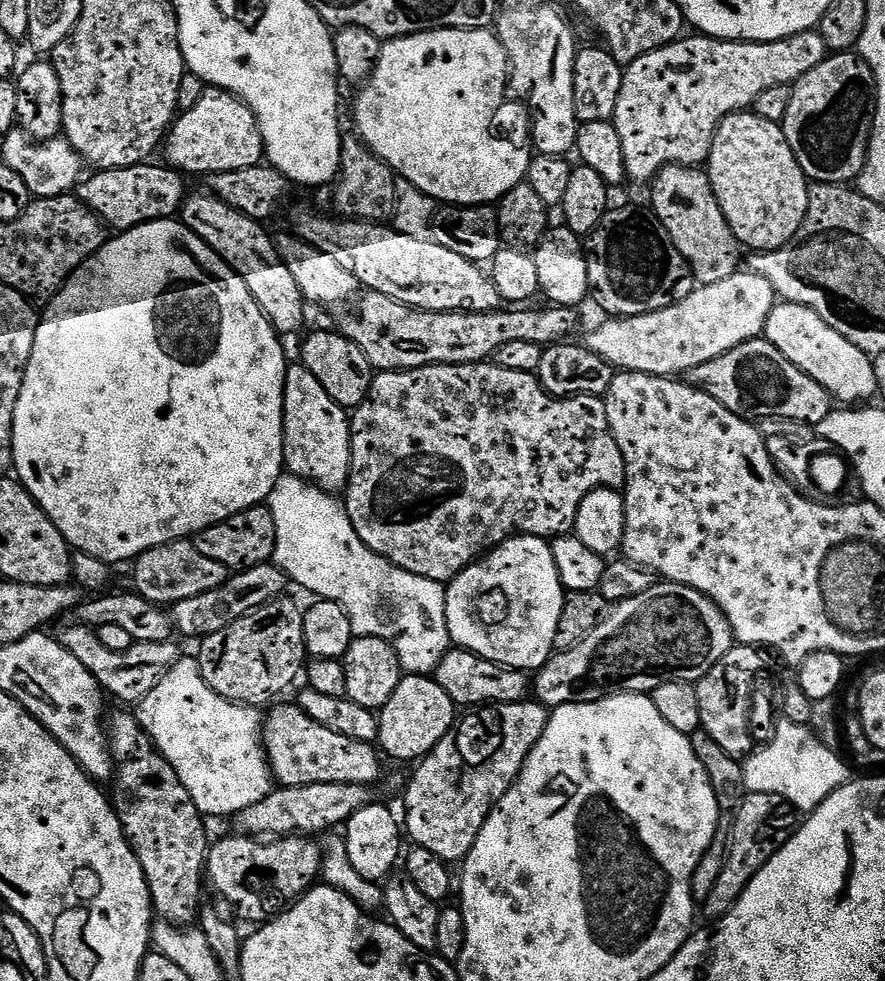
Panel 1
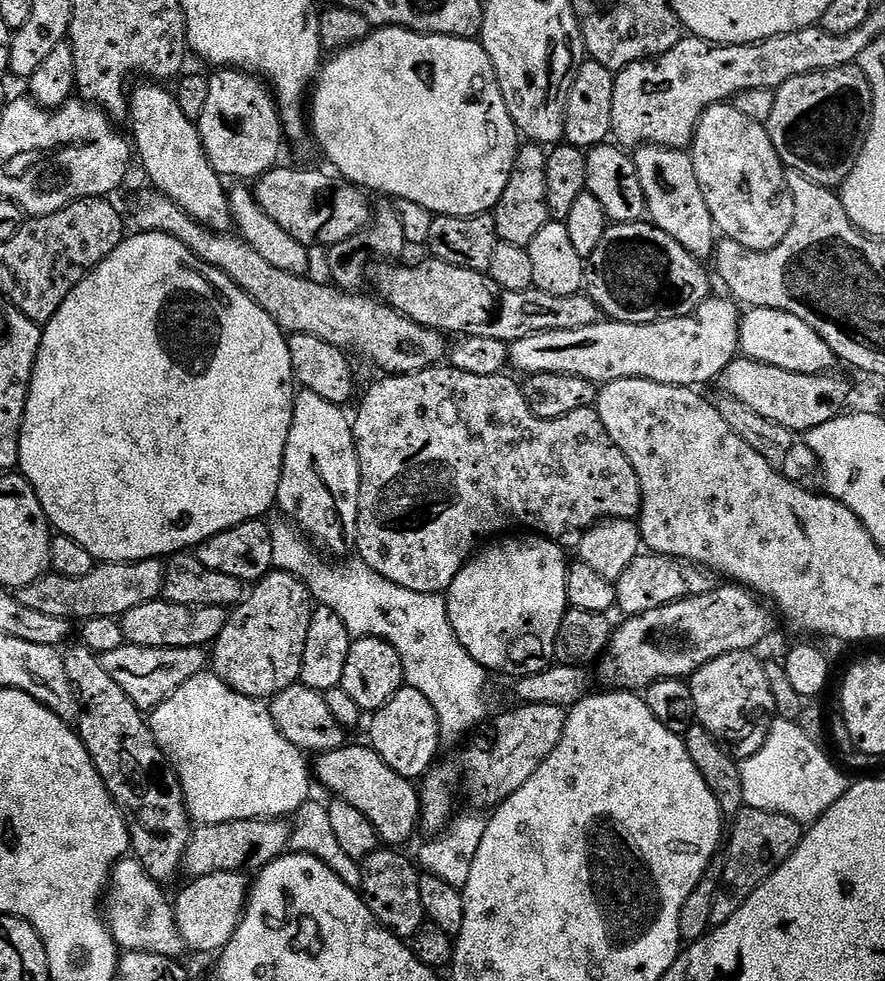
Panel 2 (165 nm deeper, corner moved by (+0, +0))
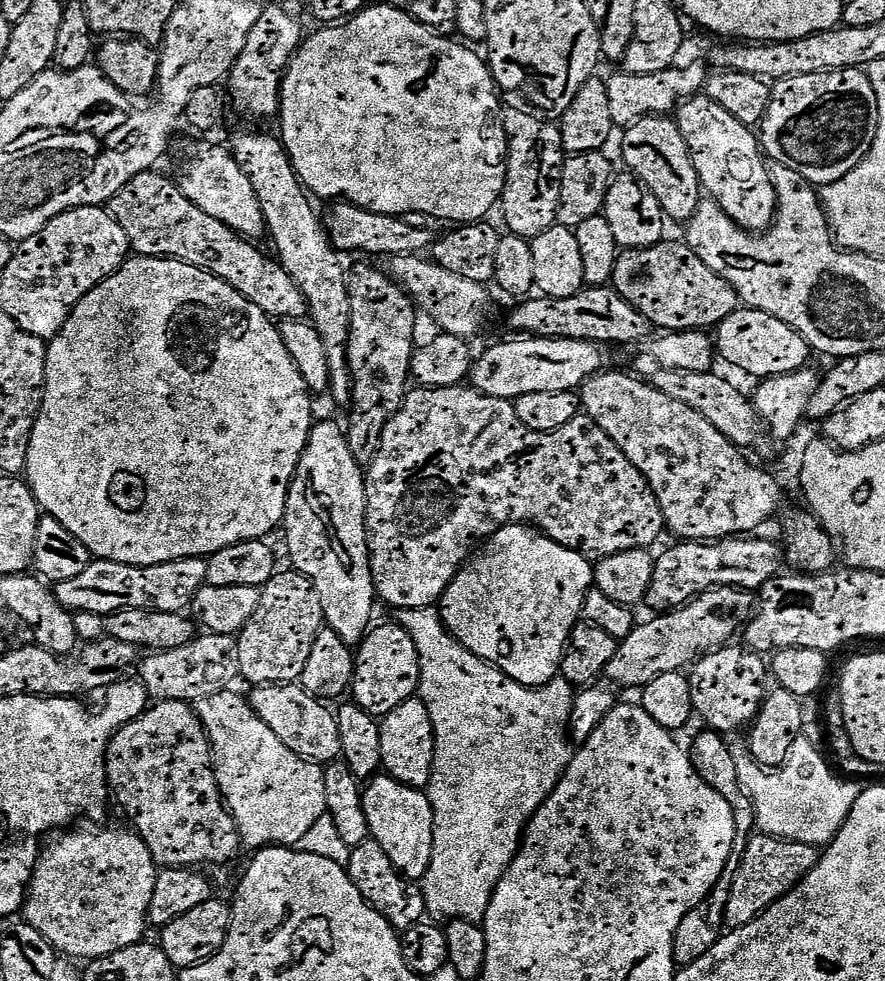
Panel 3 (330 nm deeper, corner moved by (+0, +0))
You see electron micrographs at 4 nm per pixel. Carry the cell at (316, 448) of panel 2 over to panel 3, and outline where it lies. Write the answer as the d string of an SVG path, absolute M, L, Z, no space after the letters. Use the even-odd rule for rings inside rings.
M324 420L321 424L320 421L313 423L312 433L302 450L298 470L288 491L282 525L284 540L288 543L288 556L292 559L291 567L310 580L314 590L318 590L325 625L350 646L359 645L364 639L364 633L373 623L372 607L378 604L368 553L365 475L365 469L354 458L354 454L350 454L345 429L341 425L339 428L332 420Z

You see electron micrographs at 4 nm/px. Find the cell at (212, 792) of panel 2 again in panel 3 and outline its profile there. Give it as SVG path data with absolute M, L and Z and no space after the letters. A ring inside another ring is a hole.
M232 691L215 692L195 705L208 741L212 744L212 766L216 769L220 794L232 813L245 849L295 846L300 838L309 833L310 826L327 813L324 769L315 760L306 760L294 754L294 750L290 750L290 746L286 746L286 742L282 742L282 738L278 738L278 734L274 734L274 730L270 730L262 718L258 718L258 714L254 714L247 699Z

